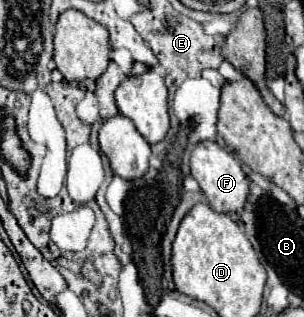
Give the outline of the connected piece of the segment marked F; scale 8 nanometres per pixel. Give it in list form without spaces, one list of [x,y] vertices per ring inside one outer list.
[[[199,142],[191,152],[191,176],[199,182],[209,206],[221,214],[239,214],[247,204],[249,178],[235,154],[227,152],[217,142]]]

